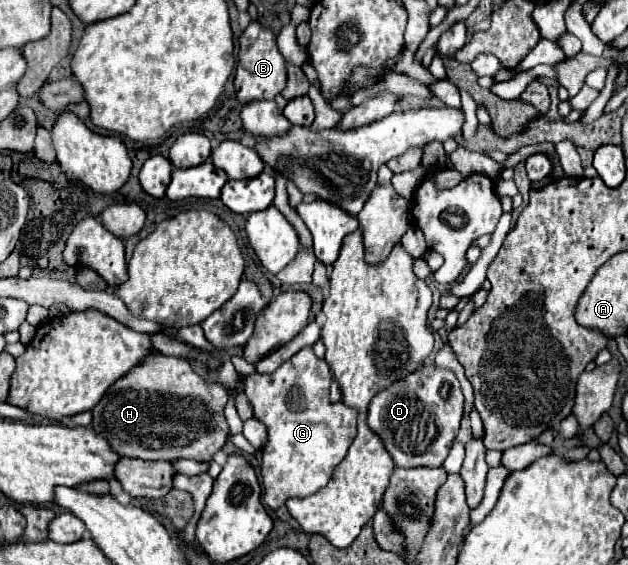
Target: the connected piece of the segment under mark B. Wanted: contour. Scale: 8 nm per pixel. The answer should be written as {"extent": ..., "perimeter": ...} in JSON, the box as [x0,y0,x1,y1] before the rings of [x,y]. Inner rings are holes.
{"extent":[235,20,287,104],"perimeter":[[[253,20],[239,38],[239,62],[235,70],[235,92],[241,104],[249,100],[273,100],[287,84],[285,58],[277,48],[277,38],[271,28]]]}

